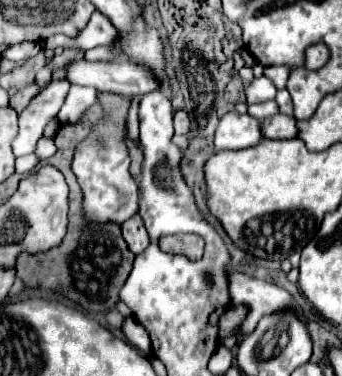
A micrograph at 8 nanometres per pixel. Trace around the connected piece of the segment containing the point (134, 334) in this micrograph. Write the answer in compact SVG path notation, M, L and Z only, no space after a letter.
M133 316L125 318L125 324L123 324L123 334L125 338L135 346L139 348L141 352L145 354L151 354L151 346L149 346L149 334L143 326L139 326L139 322L135 322Z

